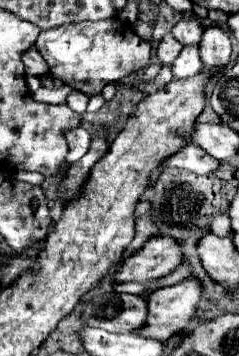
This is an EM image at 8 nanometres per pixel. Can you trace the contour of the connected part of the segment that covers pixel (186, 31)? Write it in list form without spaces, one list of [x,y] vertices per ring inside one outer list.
[[[184,16],[174,28],[172,28],[172,34],[180,40],[180,44],[200,44],[200,38],[202,38],[202,32],[204,32],[204,26],[202,22],[196,18],[196,16]]]

